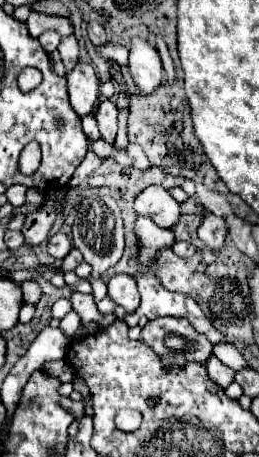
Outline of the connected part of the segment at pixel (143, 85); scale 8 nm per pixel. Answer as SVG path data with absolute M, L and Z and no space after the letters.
M133 37L131 51L129 51L129 71L139 91L151 93L163 81L163 67L159 53L153 49L151 43Z

